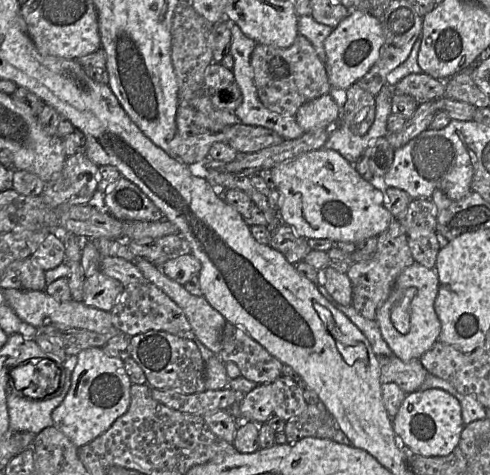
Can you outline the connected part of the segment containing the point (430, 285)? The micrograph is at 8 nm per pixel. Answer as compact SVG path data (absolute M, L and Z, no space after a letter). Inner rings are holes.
M414 263L398 276L395 285L376 315L376 323L392 353L402 361L419 360L437 341L441 323L434 303L439 289L439 277L435 266L426 268Z

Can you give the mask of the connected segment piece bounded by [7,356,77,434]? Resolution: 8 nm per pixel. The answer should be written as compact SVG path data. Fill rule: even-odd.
M68 356L63 363L65 380L59 392L45 399L26 399L10 393L8 387L7 404L9 411L10 433L29 432L37 434L44 428L53 425L52 412L64 400L71 385L72 371L76 365L77 356Z

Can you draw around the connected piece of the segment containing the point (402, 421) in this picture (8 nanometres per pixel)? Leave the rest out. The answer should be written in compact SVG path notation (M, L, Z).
M437 388L407 394L392 418L392 426L404 448L424 457L449 455L458 445L465 427L459 401L448 392Z

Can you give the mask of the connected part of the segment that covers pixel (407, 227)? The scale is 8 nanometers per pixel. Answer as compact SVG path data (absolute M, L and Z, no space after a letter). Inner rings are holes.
M412 199L407 209L394 219L401 224L408 237L437 234L437 209L430 199Z

